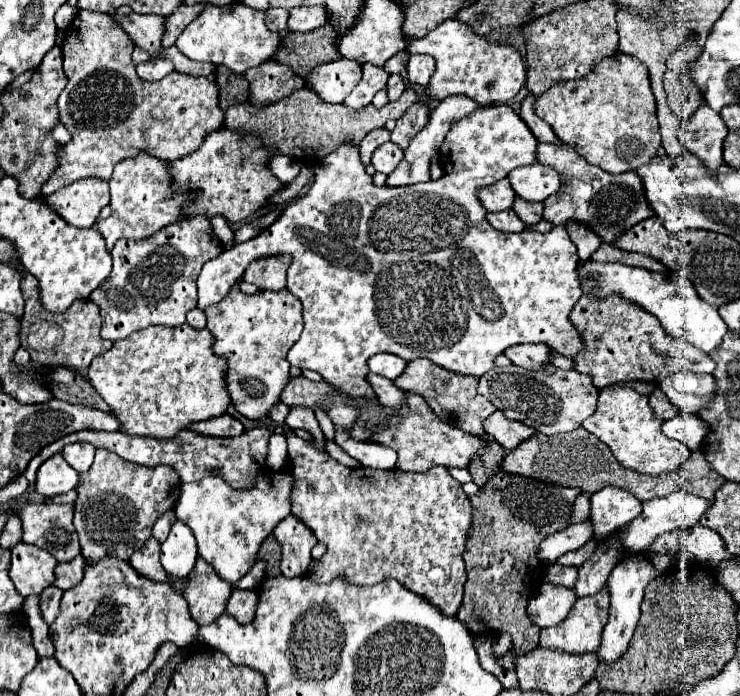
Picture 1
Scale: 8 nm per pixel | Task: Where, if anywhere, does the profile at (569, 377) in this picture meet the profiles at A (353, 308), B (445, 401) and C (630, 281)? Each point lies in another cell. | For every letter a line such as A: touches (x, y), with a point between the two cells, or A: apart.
A: touches (487, 372)
B: touches (483, 396)
C: apart

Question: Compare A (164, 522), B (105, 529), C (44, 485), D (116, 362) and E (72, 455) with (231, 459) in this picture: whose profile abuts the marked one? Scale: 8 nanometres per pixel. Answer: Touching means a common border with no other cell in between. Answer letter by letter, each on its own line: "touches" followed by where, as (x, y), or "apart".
A: apart
B: touches (141, 464)
C: touches (42, 463)
D: touches (151, 436)
E: touches (79, 441)

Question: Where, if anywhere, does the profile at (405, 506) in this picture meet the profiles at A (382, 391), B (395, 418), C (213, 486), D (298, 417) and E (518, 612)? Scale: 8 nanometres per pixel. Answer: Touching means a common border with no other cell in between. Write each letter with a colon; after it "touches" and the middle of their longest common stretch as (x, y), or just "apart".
A: apart
B: touches (424, 471)
C: touches (292, 489)
D: touches (317, 445)
E: touches (463, 554)

